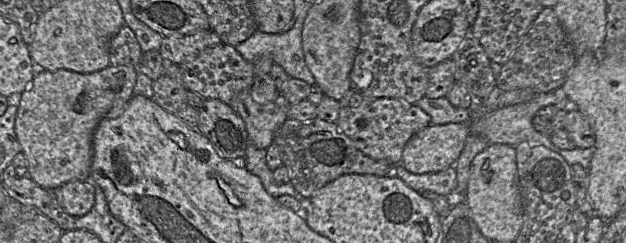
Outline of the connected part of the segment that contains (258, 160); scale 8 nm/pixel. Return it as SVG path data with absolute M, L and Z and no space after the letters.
M248 143L245 150L244 167L260 179L264 190L273 198L276 199L281 195L289 195L296 199L302 198L290 182L285 184L275 182L273 173L266 163L266 149L259 149L252 143Z

